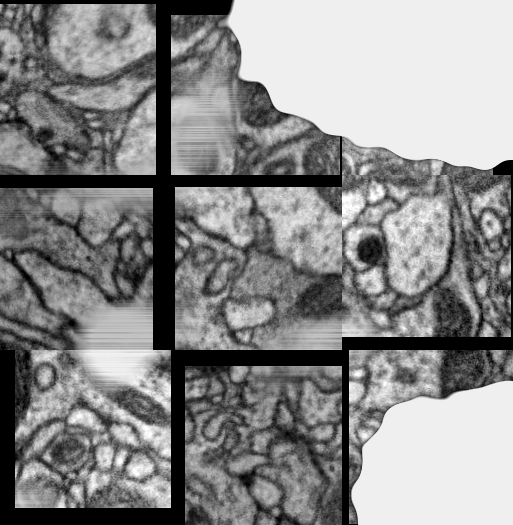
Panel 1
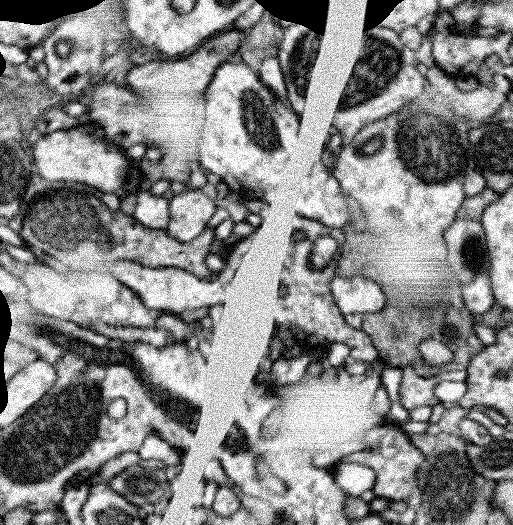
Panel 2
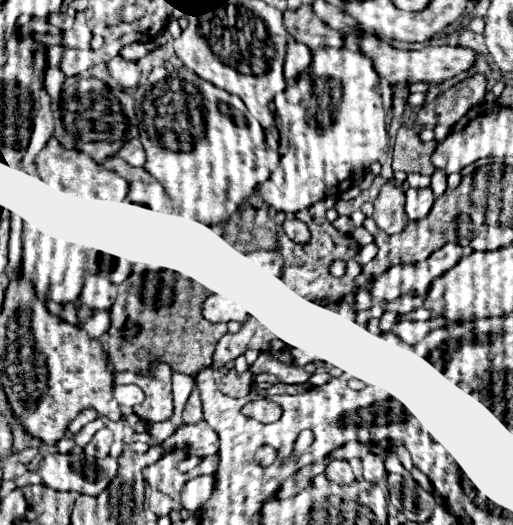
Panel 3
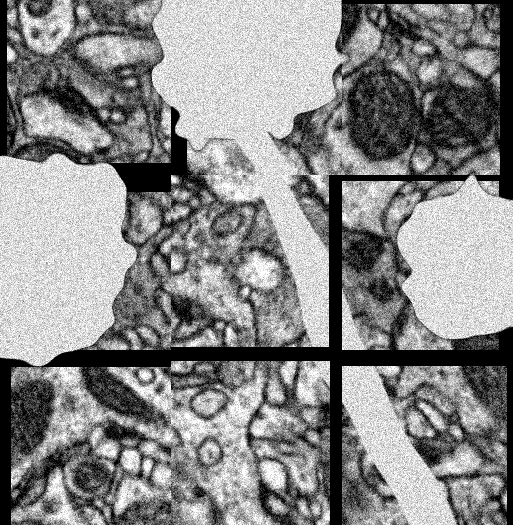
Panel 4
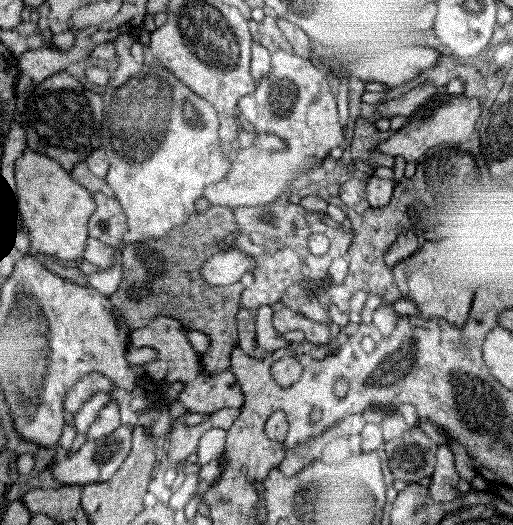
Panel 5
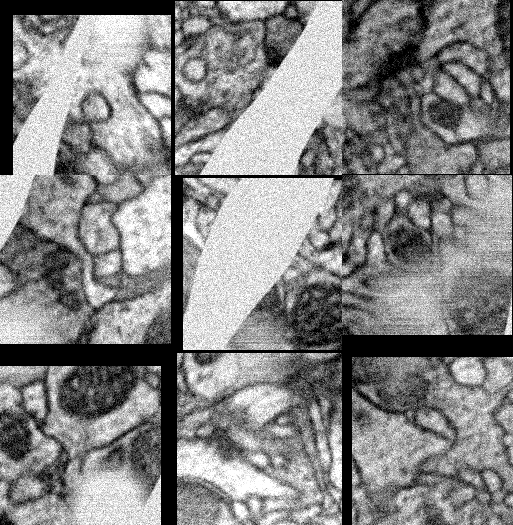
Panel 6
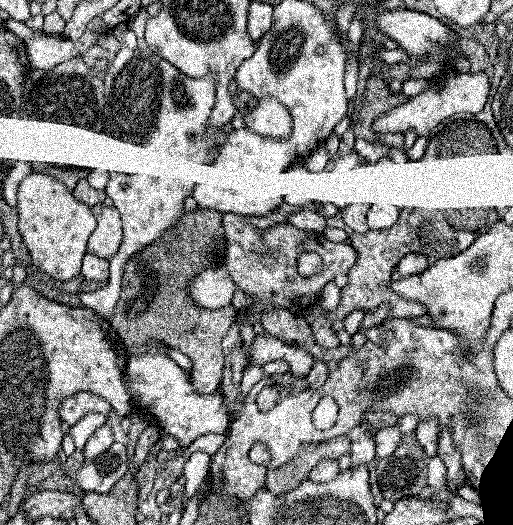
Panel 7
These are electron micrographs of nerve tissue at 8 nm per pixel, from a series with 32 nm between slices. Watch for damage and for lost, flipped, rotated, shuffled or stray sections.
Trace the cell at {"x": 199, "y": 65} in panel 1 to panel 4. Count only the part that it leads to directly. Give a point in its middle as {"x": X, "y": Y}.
{"x": 111, "y": 53}

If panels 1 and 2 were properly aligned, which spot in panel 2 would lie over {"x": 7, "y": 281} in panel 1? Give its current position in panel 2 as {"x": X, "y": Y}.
{"x": 107, "y": 292}

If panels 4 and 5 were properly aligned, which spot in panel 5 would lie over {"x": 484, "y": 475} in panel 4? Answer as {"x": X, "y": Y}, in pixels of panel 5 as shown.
{"x": 45, "y": 489}

